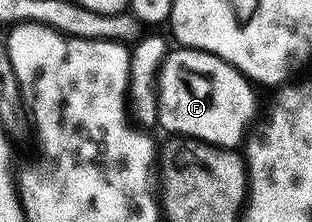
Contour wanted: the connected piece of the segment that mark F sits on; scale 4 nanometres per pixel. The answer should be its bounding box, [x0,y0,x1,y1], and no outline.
[158,47,255,149]

